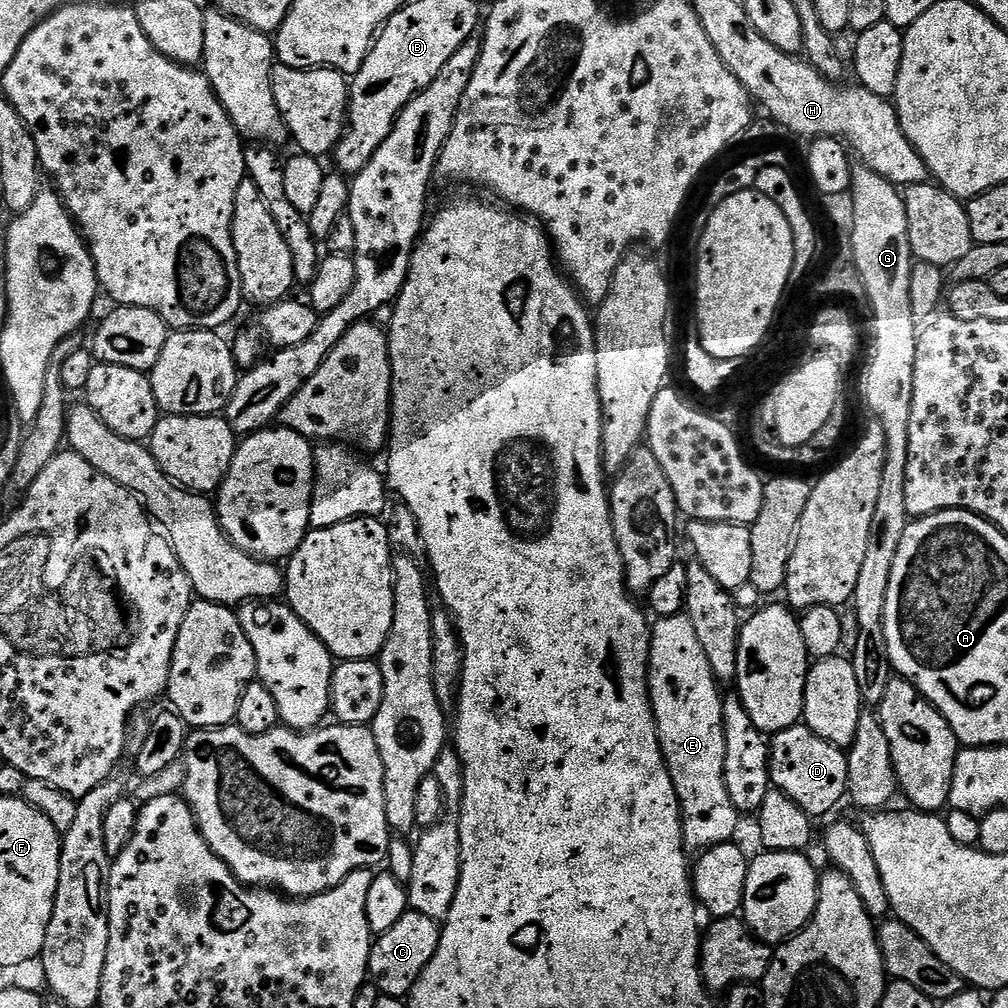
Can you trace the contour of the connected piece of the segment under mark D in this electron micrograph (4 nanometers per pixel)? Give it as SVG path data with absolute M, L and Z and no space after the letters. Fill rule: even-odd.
M803 723L775 733L770 740L770 780L806 815L819 818L832 812L848 791L848 758L845 749L818 738Z

